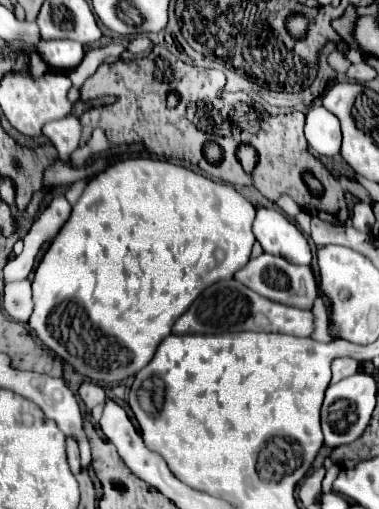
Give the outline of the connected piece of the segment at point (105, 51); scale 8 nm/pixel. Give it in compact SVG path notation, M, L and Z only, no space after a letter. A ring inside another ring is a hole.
M111 42L109 46L103 46L103 48L91 48L91 50L87 50L83 62L71 72L71 80L73 80L73 84L77 86L77 90L80 91L83 80L89 78L89 76L99 68L99 64L103 62L105 56L109 56L109 54L119 56L123 50L125 50L125 48L123 48L121 44L115 44L115 42Z

